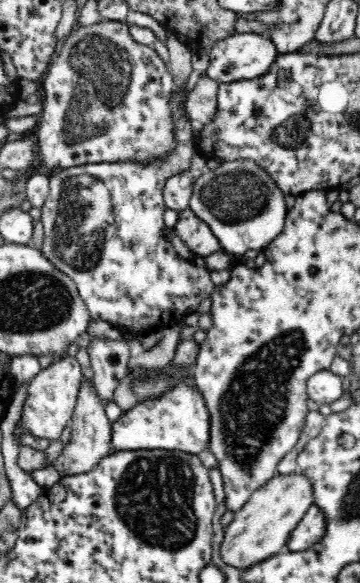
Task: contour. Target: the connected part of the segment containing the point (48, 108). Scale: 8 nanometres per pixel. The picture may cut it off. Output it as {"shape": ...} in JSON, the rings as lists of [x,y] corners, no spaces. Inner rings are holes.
{"shape":[[[101,18],[96,23],[90,25],[77,24],[74,29],[59,43],[59,48],[48,69],[39,82],[43,96],[43,112],[42,122],[37,124],[36,129],[36,147],[38,147],[37,159],[35,166],[38,172],[50,174],[56,170],[64,170],[68,167],[77,167],[87,163],[104,163],[104,162],[120,162],[126,159],[132,161],[152,162],[160,155],[168,155],[174,149],[174,137],[171,135],[171,123],[169,123],[169,107],[168,98],[170,92],[173,91],[174,82],[172,72],[168,71],[168,67],[164,60],[158,56],[158,53],[150,45],[144,45],[132,38],[128,32],[125,22],[112,21]]]}

